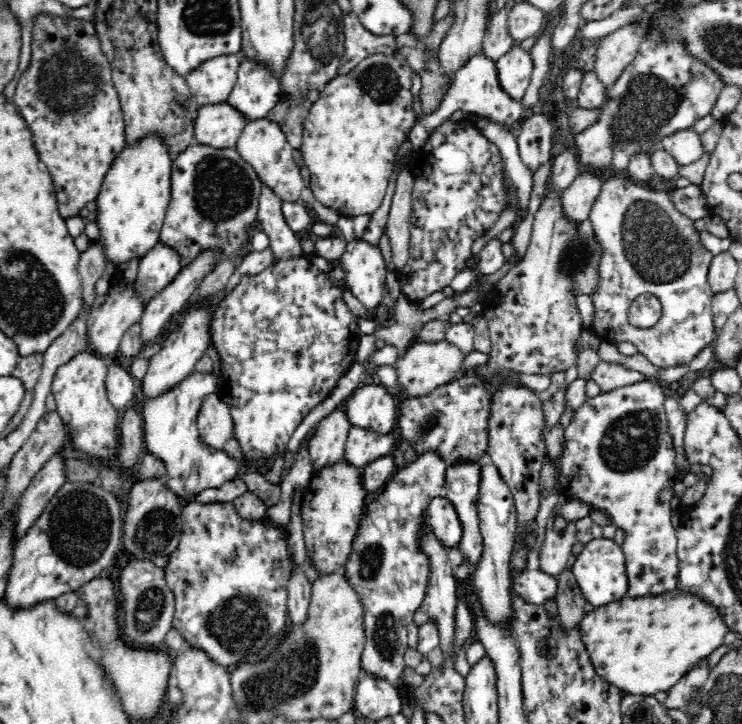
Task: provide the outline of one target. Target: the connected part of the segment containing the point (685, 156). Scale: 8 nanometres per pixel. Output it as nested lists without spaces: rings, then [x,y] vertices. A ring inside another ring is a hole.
[[[693,129],[681,130],[662,139],[662,148],[672,155],[679,166],[698,161],[704,153],[701,135]]]

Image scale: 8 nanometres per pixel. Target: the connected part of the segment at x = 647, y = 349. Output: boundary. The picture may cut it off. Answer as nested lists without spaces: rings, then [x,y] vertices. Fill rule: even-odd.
[[[612,174],[604,179],[591,212],[589,222],[593,224],[594,239],[601,246],[598,262],[597,290],[590,294],[594,314],[586,322],[591,332],[603,342],[631,342],[637,352],[661,369],[682,366],[692,362],[706,347],[712,347],[717,337],[713,321],[711,302],[715,292],[708,282],[708,270],[712,253],[700,242],[700,233],[694,229],[693,221],[676,210],[671,198],[664,191],[642,187],[626,174]],[[650,293],[660,299],[660,320],[650,328],[638,328],[628,318],[628,309],[640,294]]]

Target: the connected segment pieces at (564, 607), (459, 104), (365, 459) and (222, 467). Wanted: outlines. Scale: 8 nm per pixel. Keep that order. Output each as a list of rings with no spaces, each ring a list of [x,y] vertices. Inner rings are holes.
[[[562,571],[556,579],[558,625],[560,625],[564,634],[568,634],[570,630],[574,629],[574,626],[580,624],[580,620],[587,613],[584,610],[584,603],[587,600],[578,584],[576,584],[572,571]]]
[[[480,52],[474,55],[469,60],[469,63],[458,70],[452,88],[446,91],[445,98],[442,98],[441,106],[438,106],[434,113],[426,115],[421,124],[416,123],[411,128],[407,140],[414,151],[417,152],[419,148],[422,148],[428,142],[433,130],[440,126],[456,110],[461,110],[463,113],[471,113],[477,116],[477,119],[488,119],[488,121],[492,121],[496,125],[506,127],[508,131],[522,118],[525,110],[522,109],[520,101],[510,98],[510,95],[506,95],[504,91],[501,91],[495,62],[488,59],[488,57],[484,57]]]
[[[351,426],[345,443],[344,459],[347,464],[361,469],[374,463],[378,458],[390,454],[394,448],[394,434],[391,432],[381,436],[376,432]]]
[[[193,371],[178,386],[146,399],[143,414],[143,438],[146,453],[158,458],[166,469],[163,484],[182,504],[196,501],[196,495],[208,488],[219,488],[224,482],[238,478],[238,462],[226,452],[204,445],[197,430],[197,416],[202,400],[217,390],[217,377],[212,373]]]

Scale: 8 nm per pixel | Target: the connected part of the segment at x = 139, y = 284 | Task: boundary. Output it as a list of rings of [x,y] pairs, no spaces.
[[[158,241],[140,260],[134,291],[142,303],[152,300],[181,271],[180,255],[172,247]]]

